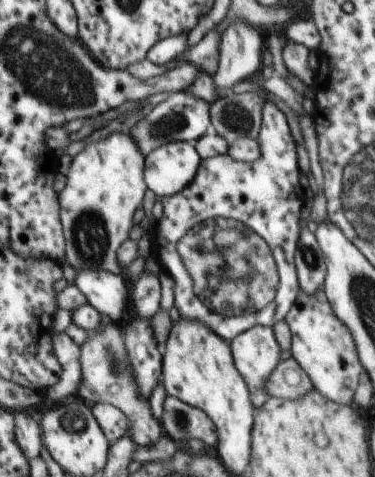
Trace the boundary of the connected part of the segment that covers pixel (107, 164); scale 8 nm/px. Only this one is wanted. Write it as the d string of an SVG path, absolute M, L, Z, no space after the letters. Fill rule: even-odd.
M128 130L113 133L106 140L87 144L84 151L73 156L66 174L66 186L58 194L59 215L65 236L65 260L76 271L109 272L119 275L121 264L117 259L120 245L128 240L134 226L134 212L142 206L147 184L144 178L145 156L136 146Z

